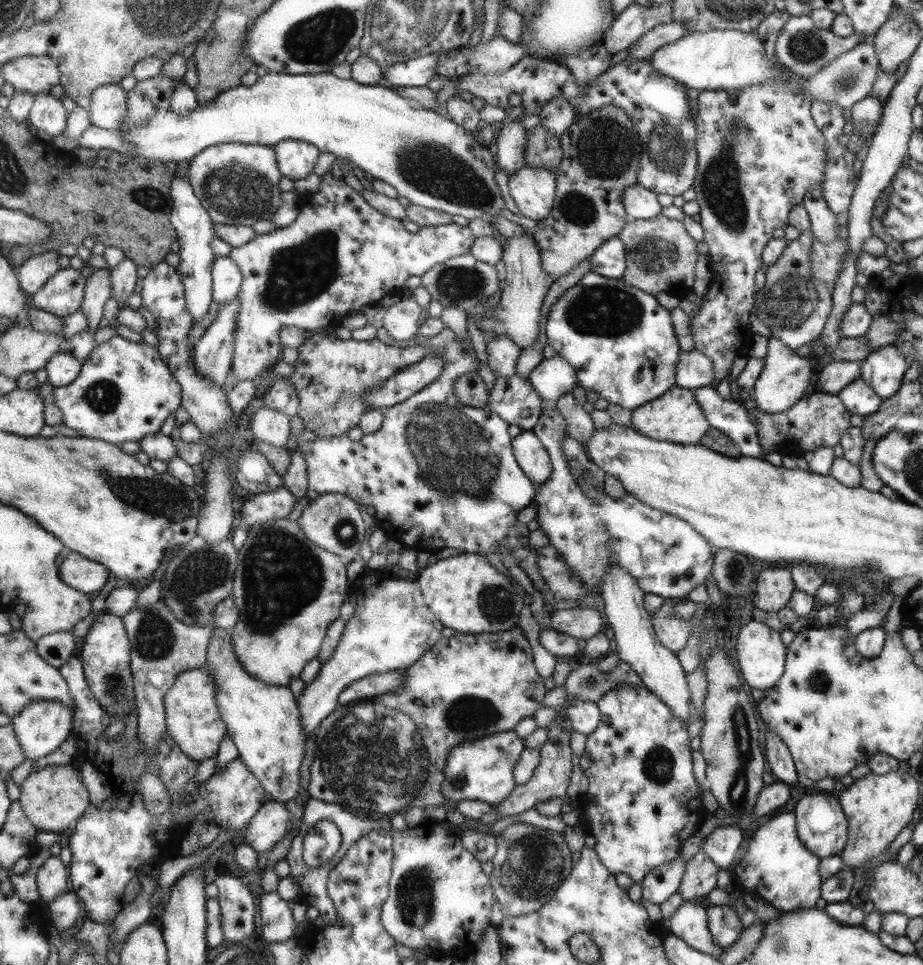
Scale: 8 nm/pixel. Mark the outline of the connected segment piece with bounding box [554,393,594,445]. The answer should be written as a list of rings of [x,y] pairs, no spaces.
[[[571,393],[561,396],[554,405],[568,424],[567,436],[584,445],[594,430],[590,414],[577,404]]]

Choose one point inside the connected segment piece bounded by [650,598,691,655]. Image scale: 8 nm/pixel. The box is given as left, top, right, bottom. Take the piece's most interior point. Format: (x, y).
(672, 633)

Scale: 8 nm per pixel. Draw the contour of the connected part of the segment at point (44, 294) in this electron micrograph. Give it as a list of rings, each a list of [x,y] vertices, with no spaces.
[[[61,269],[51,280],[32,295],[33,305],[64,318],[79,311],[86,297],[88,279],[79,269]]]

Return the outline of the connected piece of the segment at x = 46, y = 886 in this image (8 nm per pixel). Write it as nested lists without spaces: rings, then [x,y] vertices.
[[[51,855],[45,861],[45,865],[39,870],[38,887],[44,906],[71,890],[70,868],[67,868],[60,855]]]

